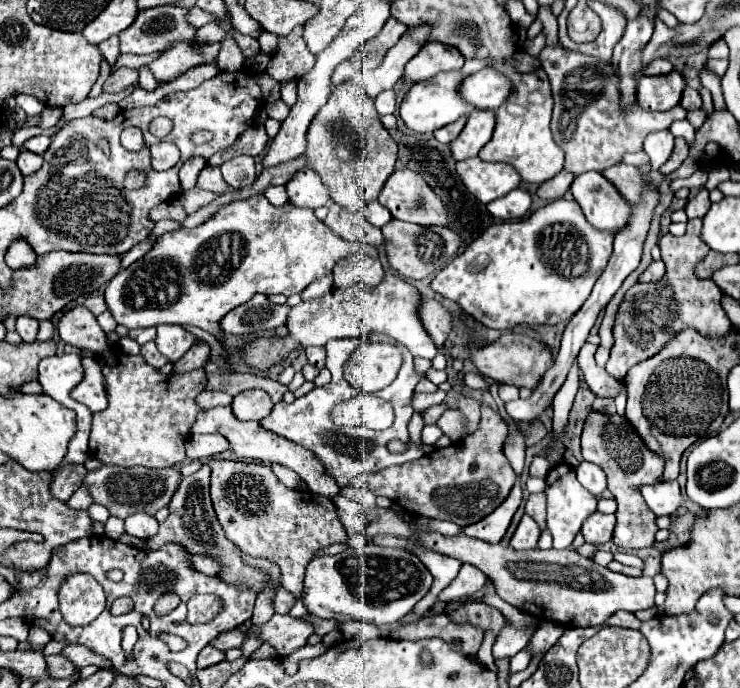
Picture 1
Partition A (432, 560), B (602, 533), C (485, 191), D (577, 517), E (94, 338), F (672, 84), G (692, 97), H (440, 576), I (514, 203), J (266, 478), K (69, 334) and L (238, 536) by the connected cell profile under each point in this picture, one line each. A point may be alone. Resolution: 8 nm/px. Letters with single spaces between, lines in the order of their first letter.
A H
B
C
D
E K
F
G
I
J L

